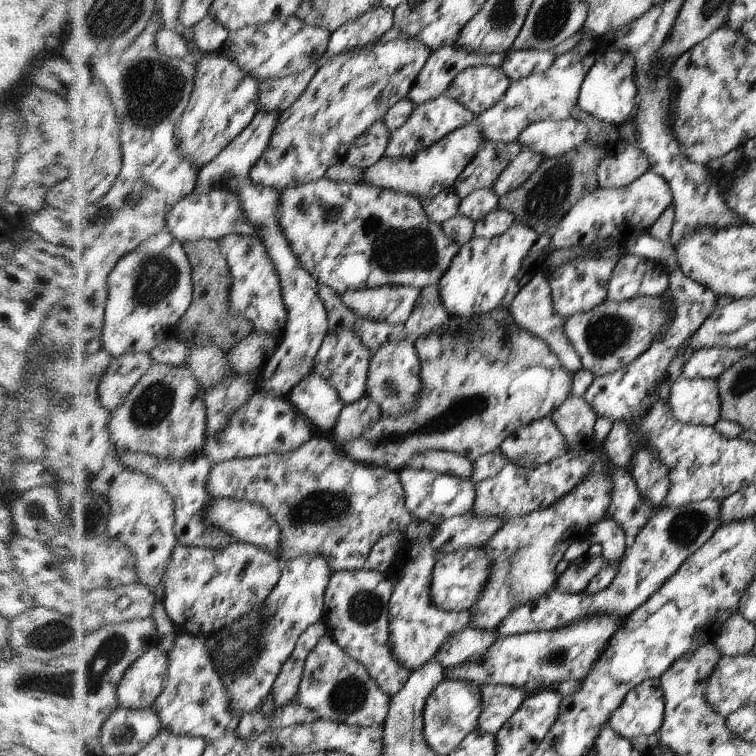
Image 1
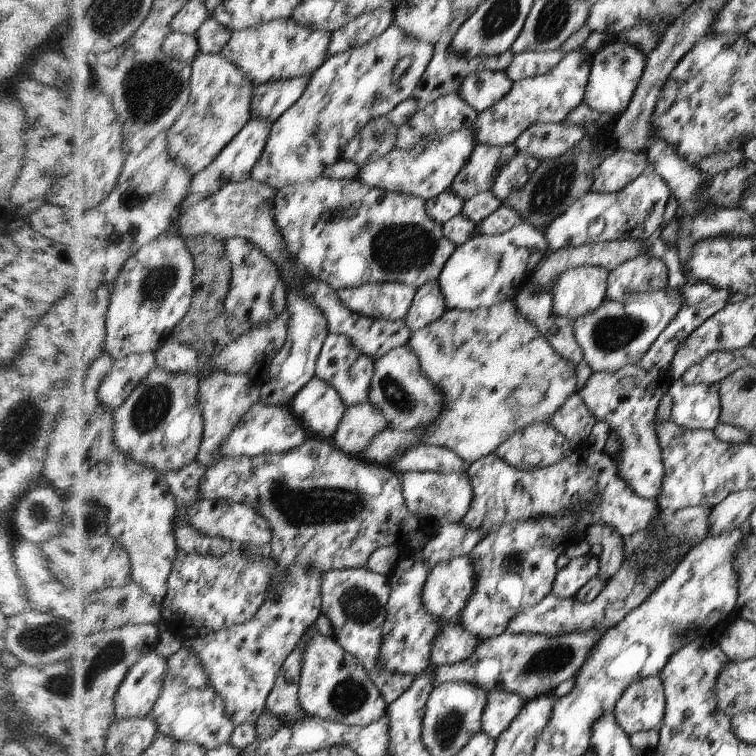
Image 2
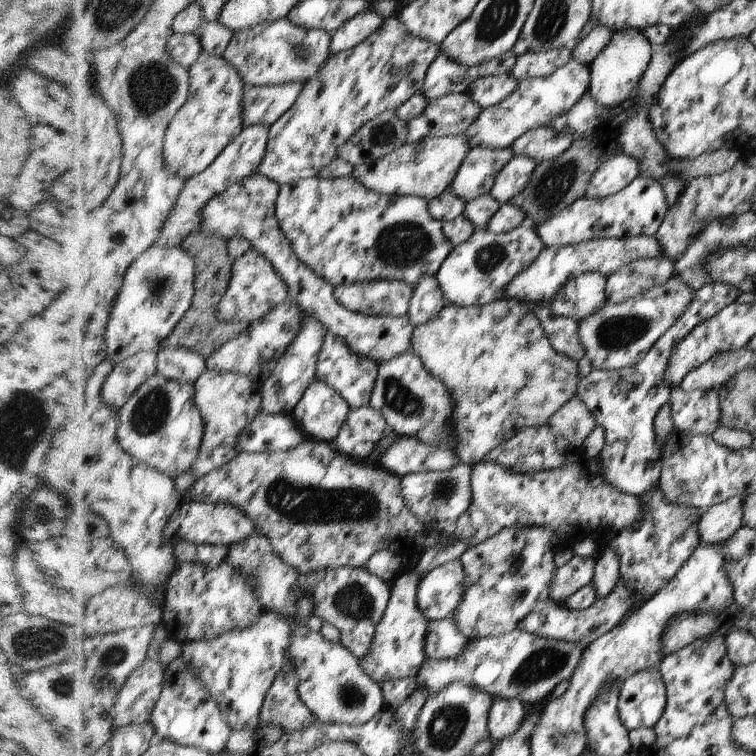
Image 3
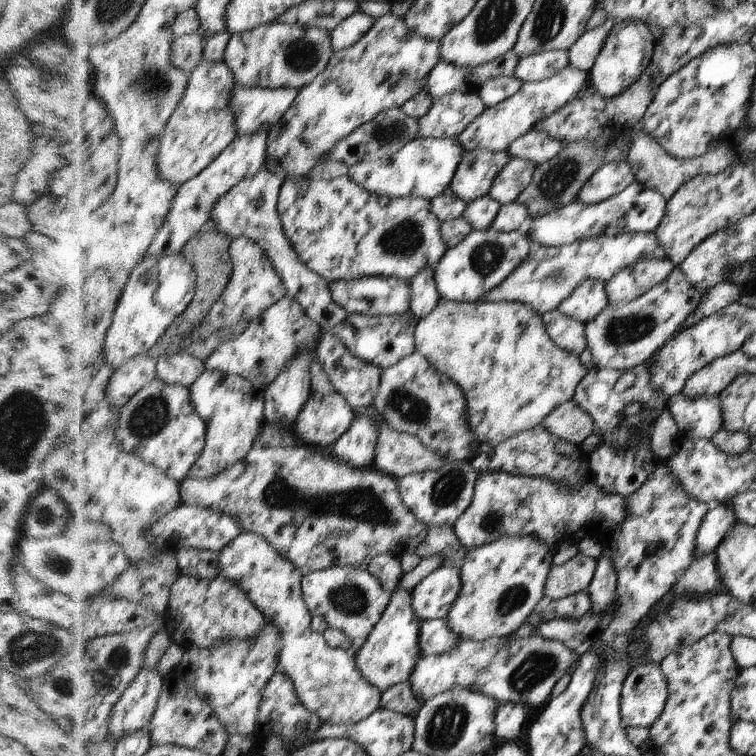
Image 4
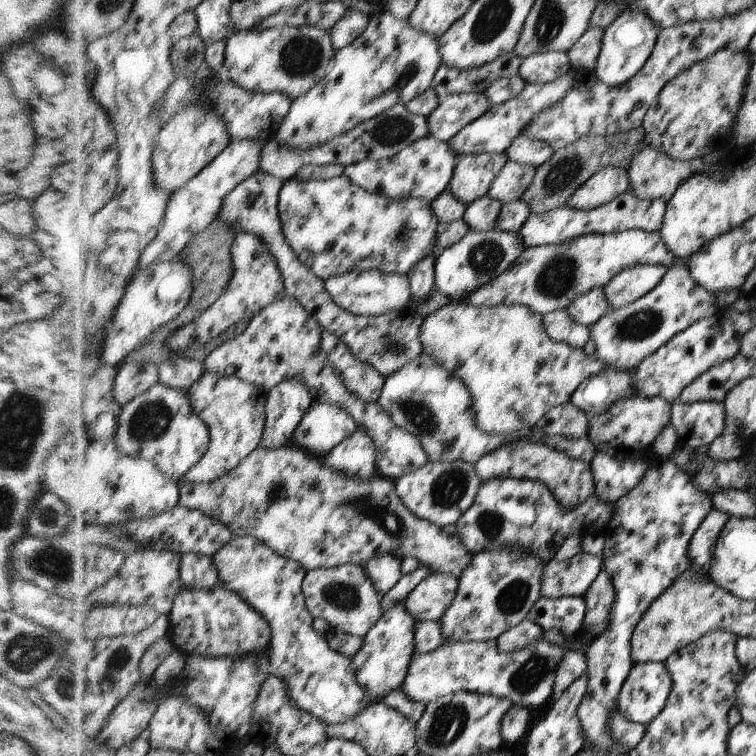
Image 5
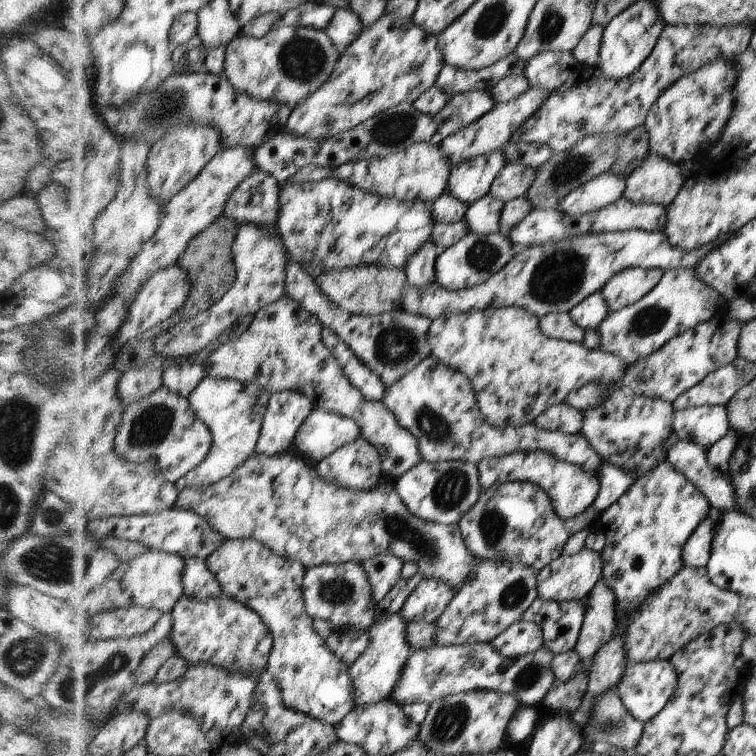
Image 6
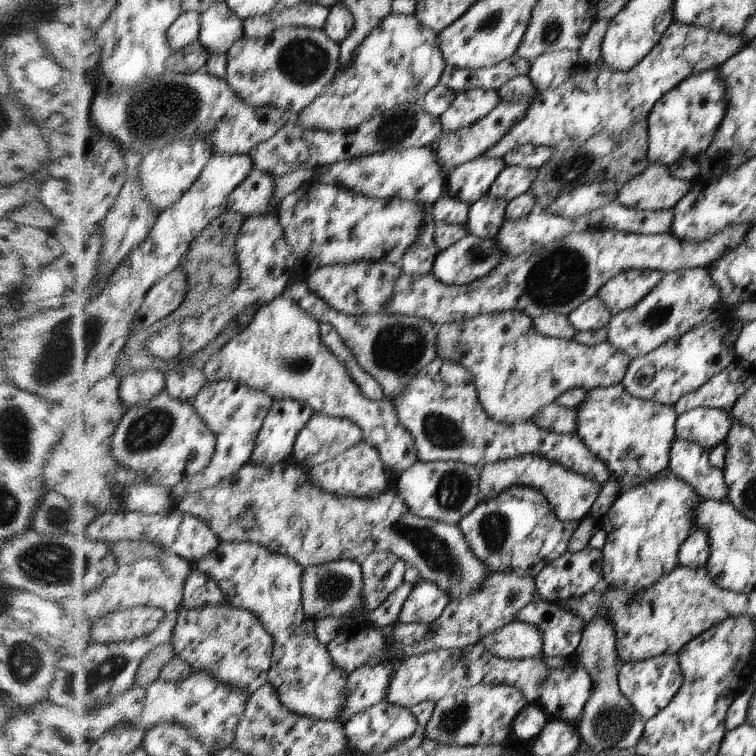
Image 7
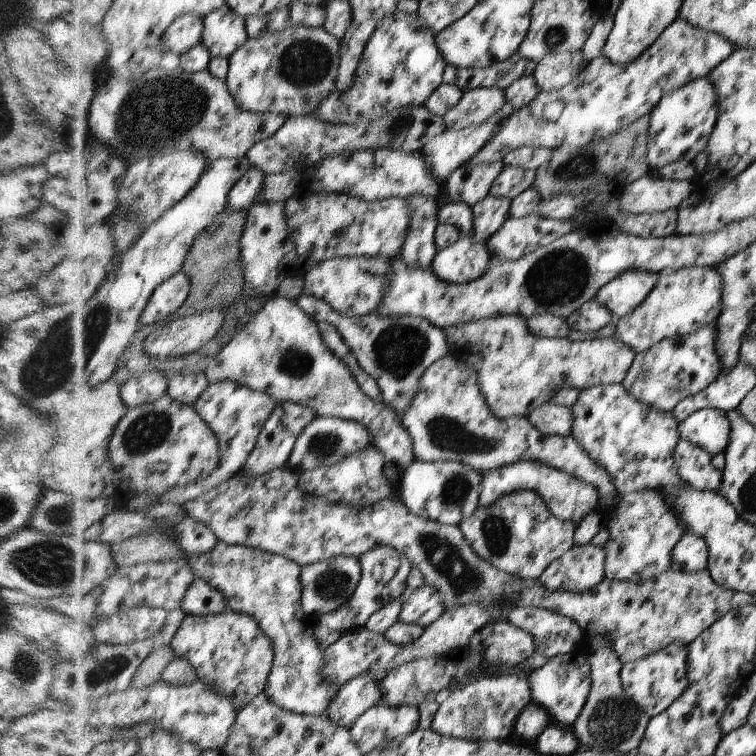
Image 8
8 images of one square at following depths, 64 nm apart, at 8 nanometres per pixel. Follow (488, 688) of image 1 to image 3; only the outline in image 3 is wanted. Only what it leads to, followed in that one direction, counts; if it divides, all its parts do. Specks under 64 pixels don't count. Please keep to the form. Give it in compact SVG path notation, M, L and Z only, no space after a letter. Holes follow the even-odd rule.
M494 699L493 708L489 714L490 739L497 742L506 736L512 736L520 728L524 717L524 706L520 700Z

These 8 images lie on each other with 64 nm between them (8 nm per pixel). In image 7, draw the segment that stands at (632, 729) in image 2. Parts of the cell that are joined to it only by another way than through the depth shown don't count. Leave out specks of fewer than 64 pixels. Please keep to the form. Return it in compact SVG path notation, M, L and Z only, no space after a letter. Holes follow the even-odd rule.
M679 653L660 654L645 661L620 663L618 681L621 692L634 708L633 712L638 712L644 720L648 720L656 717L673 701L685 684L685 676L679 661Z

